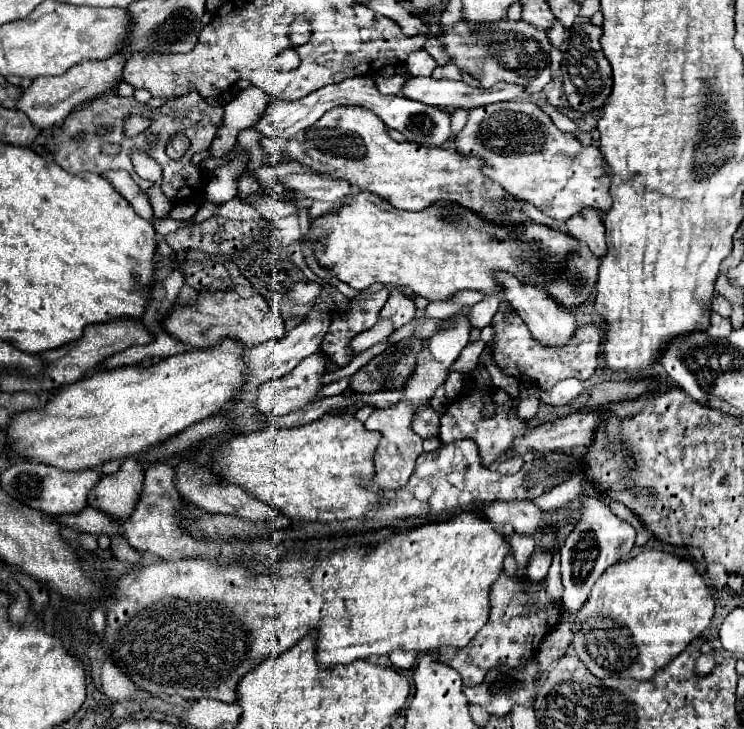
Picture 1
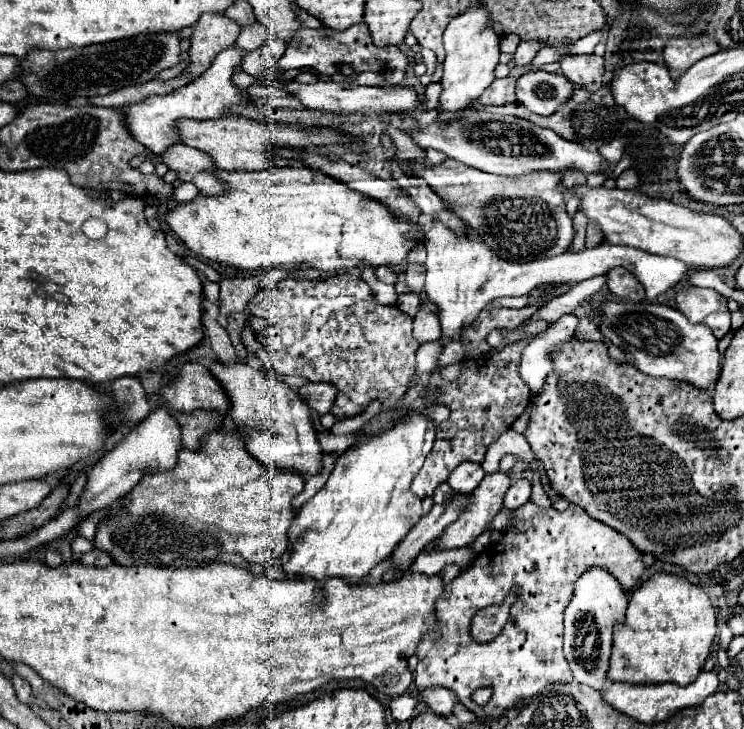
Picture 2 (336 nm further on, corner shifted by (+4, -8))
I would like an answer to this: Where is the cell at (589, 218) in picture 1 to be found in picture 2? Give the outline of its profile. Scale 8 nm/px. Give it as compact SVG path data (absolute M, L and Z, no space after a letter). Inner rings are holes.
M625 268L609 270L607 272L607 286L615 296L619 296L623 300L631 300L631 302L645 300L645 288L641 286L641 282L637 282L637 278L633 274L627 274Z

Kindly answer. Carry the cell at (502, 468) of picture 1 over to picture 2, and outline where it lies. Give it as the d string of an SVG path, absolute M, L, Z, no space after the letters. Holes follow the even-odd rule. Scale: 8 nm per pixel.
M521 478L517 480L505 494L505 508L509 510L517 510L519 506L523 506L525 502L529 502L531 498L531 482Z

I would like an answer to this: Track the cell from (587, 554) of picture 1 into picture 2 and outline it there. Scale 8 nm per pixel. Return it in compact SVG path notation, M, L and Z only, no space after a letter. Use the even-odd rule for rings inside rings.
M591 568L577 580L573 600L565 610L565 658L577 682L595 690L605 688L613 648L613 626L625 620L627 600L629 594L625 594L619 582L603 568Z

